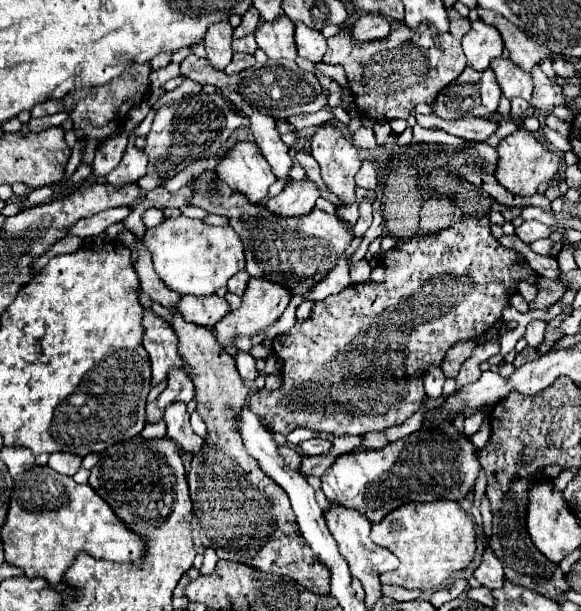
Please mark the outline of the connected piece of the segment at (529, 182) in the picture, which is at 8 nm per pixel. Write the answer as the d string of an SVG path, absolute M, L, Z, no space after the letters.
M518 129L516 133L504 137L498 147L496 147L496 153L498 153L498 165L496 165L496 171L494 171L494 177L496 181L506 187L510 193L514 195L534 195L536 193L536 187L542 183L542 181L548 181L552 179L556 173L558 173L558 165L560 165L560 159L556 153L548 151L536 137L532 137L530 131L526 129Z

